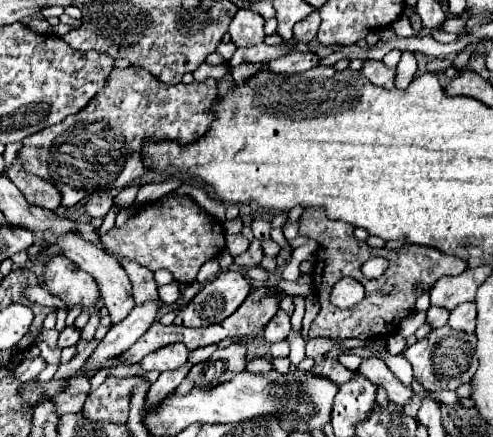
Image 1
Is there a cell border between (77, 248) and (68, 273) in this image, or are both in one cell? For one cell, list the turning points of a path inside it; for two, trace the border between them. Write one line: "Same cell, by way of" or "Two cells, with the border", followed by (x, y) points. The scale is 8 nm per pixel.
Two cells, with the border (62, 254), (65, 254), (71, 261), (77, 263), (78, 268), (90, 273), (90, 276), (97, 280), (102, 298)

